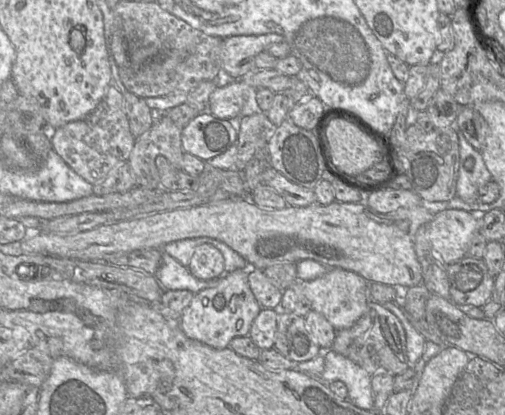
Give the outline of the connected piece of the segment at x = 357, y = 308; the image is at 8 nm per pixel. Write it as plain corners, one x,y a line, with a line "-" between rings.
338,267
331,268
314,280
296,280
289,288
304,295
310,301
311,309
321,313
336,331
352,327
364,314
368,303
372,301
369,297
369,282
353,271

